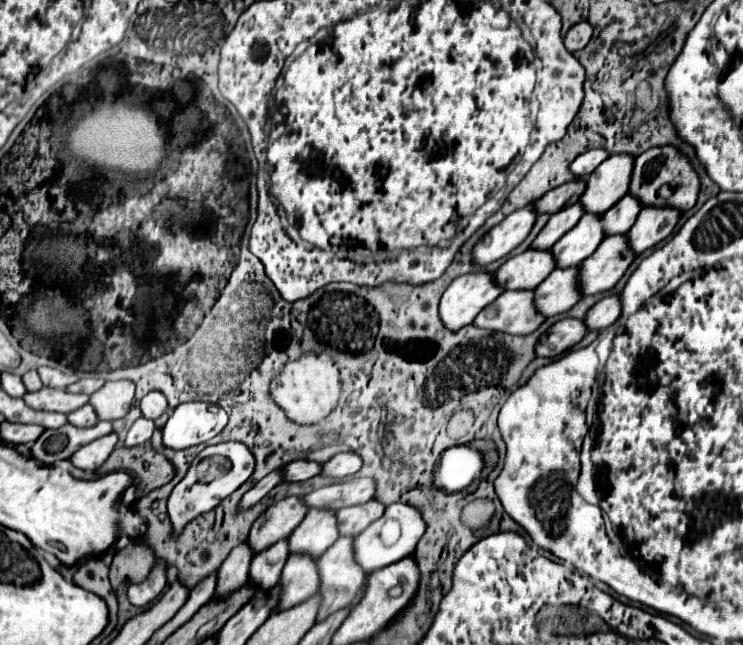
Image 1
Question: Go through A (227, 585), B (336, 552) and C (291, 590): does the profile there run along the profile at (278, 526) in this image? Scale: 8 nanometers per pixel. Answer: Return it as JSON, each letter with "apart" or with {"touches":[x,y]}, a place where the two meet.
{"A":{"touches":[250,546]},"B":"apart","C":"apart"}

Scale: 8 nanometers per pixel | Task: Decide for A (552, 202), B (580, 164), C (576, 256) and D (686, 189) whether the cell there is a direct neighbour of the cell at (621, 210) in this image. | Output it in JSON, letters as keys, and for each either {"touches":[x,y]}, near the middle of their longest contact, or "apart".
{"A":"apart","B":"apart","C":{"touches":[603,225]},"D":{"touches":[636,198]}}

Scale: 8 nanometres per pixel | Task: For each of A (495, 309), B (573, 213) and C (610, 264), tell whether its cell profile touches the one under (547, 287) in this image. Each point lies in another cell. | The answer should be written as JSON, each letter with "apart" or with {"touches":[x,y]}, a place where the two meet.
{"A":{"touches":[536,305]},"B":"apart","C":{"touches":[579,281]}}

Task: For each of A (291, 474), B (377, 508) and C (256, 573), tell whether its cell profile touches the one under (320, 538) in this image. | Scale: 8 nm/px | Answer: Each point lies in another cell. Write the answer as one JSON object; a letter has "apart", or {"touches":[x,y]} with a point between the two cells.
{"A":"apart","B":{"touches":[337,523]},"C":{"touches":[288,546]}}

